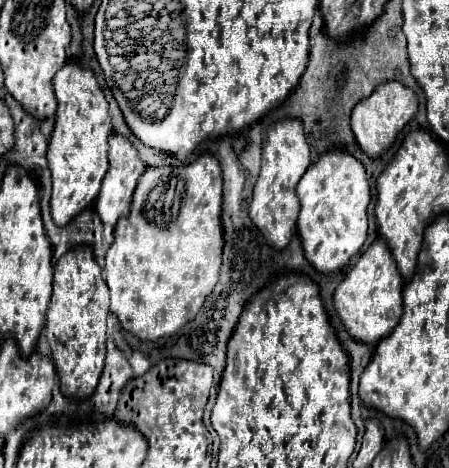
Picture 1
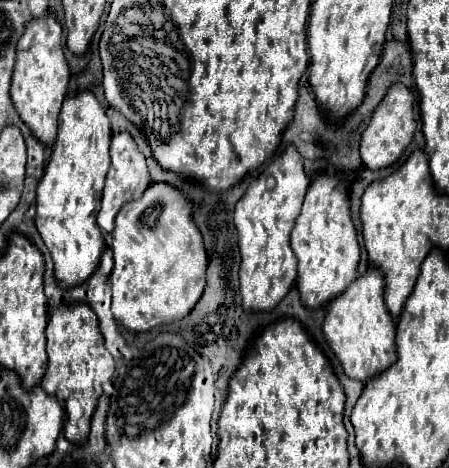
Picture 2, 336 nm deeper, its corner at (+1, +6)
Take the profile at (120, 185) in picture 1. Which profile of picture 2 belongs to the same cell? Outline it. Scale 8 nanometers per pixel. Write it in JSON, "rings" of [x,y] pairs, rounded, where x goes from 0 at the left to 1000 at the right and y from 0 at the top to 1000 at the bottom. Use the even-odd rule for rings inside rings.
{"rings":[[[265,282],[252,291],[247,299],[247,359],[238,372],[238,389],[229,402],[229,427],[225,427],[225,449],[216,457],[216,479],[225,483],[229,496],[247,496],[252,491],[252,470],[256,457],[265,453],[265,444],[278,432],[305,427],[318,419],[318,410],[327,406],[327,397],[336,393],[332,380],[332,359],[323,350],[323,333],[314,329],[310,312],[301,308],[301,299],[287,291],[287,282]]]}

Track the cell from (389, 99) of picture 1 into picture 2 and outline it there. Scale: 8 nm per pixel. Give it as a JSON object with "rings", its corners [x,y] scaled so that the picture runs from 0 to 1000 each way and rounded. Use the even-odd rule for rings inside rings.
{"rings":[[[875,179],[875,188],[866,188],[866,197],[857,201],[857,214],[849,214],[849,222],[840,226],[840,239],[831,239],[831,256],[813,274],[804,312],[800,312],[808,350],[822,363],[862,359],[893,338],[906,308],[920,299],[920,282],[924,282],[920,222],[924,222],[924,209],[898,179]]]}

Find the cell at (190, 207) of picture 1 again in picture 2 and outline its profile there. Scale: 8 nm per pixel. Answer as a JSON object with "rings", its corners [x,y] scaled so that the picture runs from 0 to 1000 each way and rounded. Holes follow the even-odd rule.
{"rings":[[[336,393],[314,427],[269,440],[269,453],[256,466],[256,491],[247,496],[247,534],[256,573],[243,590],[252,615],[252,675],[292,709],[327,709],[345,697],[376,692],[412,679],[457,615],[457,577],[461,577],[461,538],[448,513],[448,496],[421,462],[421,427],[403,419],[390,402],[372,393]]]}

